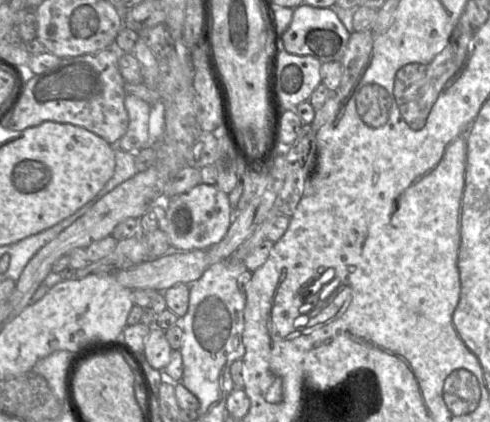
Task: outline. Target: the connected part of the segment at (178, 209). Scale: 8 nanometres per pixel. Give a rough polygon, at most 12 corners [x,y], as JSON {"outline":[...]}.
{"outline":[[199,183],[166,200],[171,250],[208,250],[231,224],[228,194]]}

